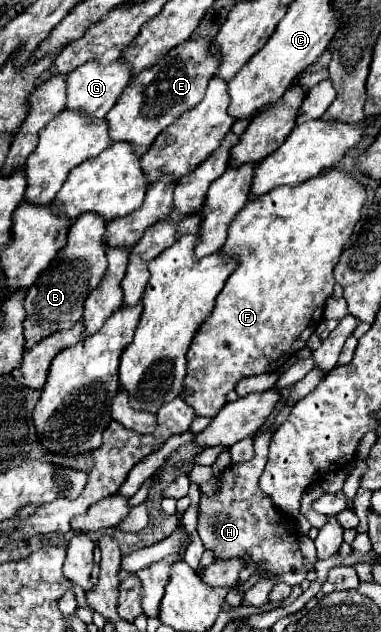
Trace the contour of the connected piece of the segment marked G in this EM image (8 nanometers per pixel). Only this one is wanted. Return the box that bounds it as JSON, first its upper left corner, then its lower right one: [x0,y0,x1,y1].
[68,59,130,119]

